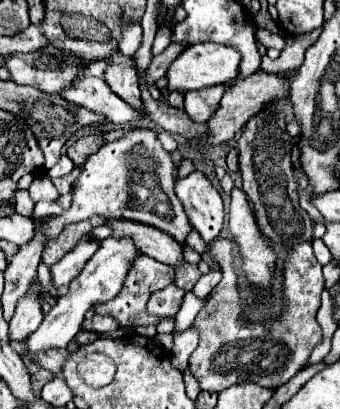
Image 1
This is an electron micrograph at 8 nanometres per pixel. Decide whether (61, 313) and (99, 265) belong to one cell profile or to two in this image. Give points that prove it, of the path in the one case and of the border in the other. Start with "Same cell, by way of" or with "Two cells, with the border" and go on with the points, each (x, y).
Same cell, by way of (101, 267)

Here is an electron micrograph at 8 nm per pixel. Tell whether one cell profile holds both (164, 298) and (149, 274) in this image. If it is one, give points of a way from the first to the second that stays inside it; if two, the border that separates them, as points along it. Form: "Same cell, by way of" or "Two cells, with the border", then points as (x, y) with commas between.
Two cells, with the border (163, 319), (158, 318), (156, 315), (151, 315), (146, 310), (146, 306), (155, 291), (164, 289), (167, 285), (173, 283)

